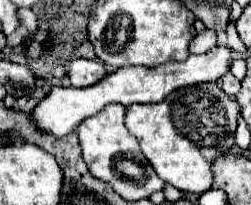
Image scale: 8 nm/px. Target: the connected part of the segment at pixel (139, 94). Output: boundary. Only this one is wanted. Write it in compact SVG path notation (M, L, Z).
M214 47L204 55L190 55L186 61L172 61L166 65L156 65L156 67L122 67L110 73L106 79L102 79L98 85L78 89L78 87L52 87L46 97L32 109L30 117L32 123L52 135L52 137L66 137L72 133L84 119L96 115L110 103L120 103L124 107L132 103L158 103L172 91L204 81L216 81L222 75L230 71L230 49L228 47Z

